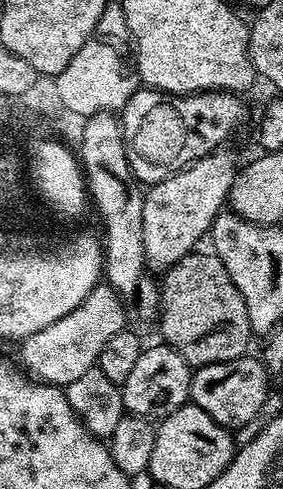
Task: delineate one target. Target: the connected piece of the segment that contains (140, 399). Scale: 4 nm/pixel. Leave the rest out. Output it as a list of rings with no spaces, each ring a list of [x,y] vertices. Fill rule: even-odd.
[[[148,345],[143,349],[141,356],[137,356],[137,365],[131,370],[129,380],[122,384],[123,408],[128,415],[162,420],[177,412],[177,408],[188,405],[193,368],[171,346],[158,345]]]

